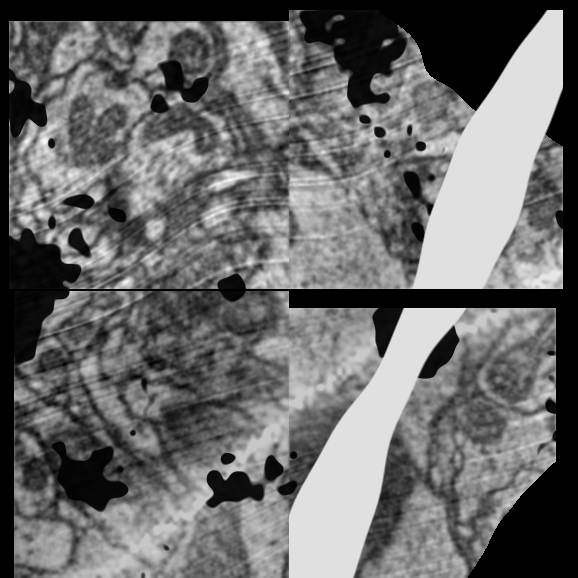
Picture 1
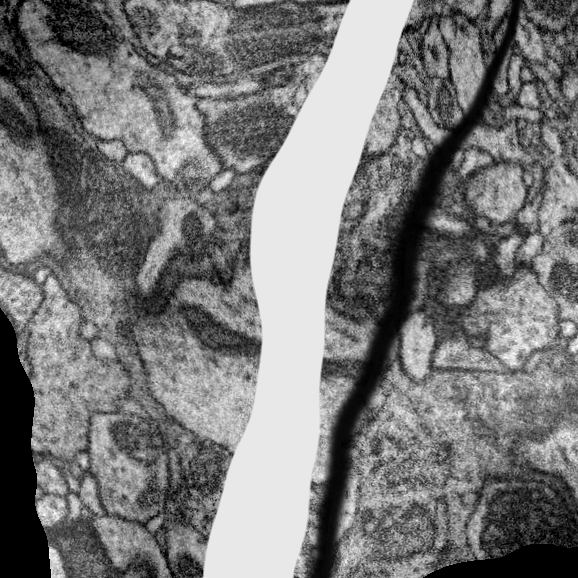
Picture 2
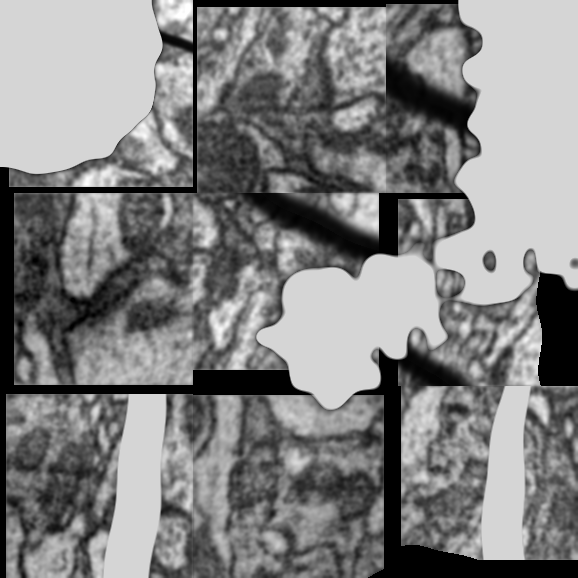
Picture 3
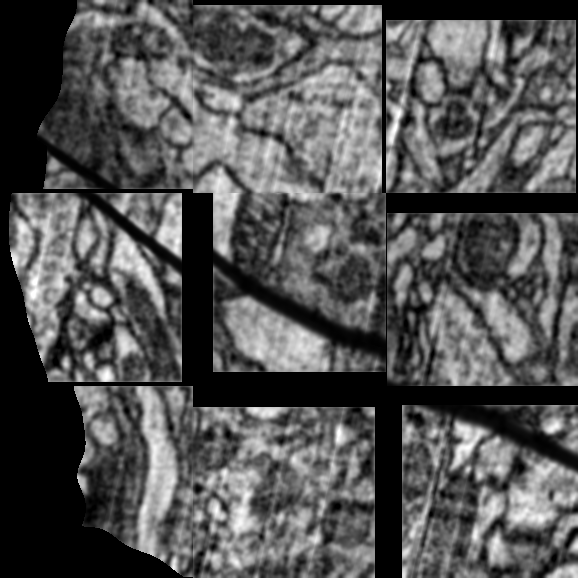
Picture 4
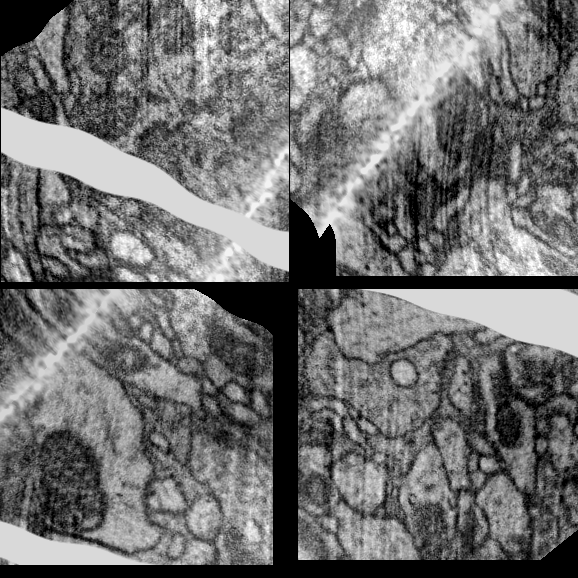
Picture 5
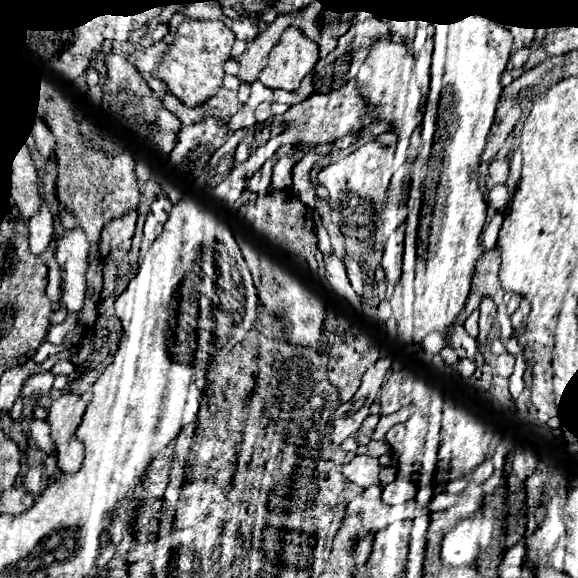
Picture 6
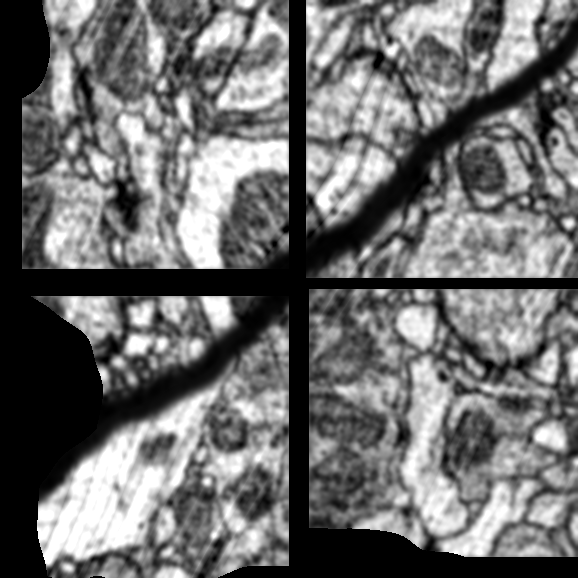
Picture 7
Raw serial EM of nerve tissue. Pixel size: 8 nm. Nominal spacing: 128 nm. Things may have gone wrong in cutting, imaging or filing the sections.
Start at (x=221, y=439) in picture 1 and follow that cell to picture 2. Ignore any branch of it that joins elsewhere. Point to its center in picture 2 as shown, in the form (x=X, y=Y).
(x=256, y=129)

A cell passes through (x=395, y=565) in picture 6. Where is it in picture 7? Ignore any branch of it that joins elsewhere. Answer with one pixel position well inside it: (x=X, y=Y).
(x=492, y=444)

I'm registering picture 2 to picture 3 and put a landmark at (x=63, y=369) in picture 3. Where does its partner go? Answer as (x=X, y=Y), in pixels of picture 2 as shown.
(x=155, y=391)

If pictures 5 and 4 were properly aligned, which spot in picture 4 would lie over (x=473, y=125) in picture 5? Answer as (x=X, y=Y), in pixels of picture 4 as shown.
(x=473, y=241)

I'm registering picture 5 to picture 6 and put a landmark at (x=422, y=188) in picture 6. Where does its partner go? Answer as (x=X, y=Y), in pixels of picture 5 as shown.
(x=309, y=518)

